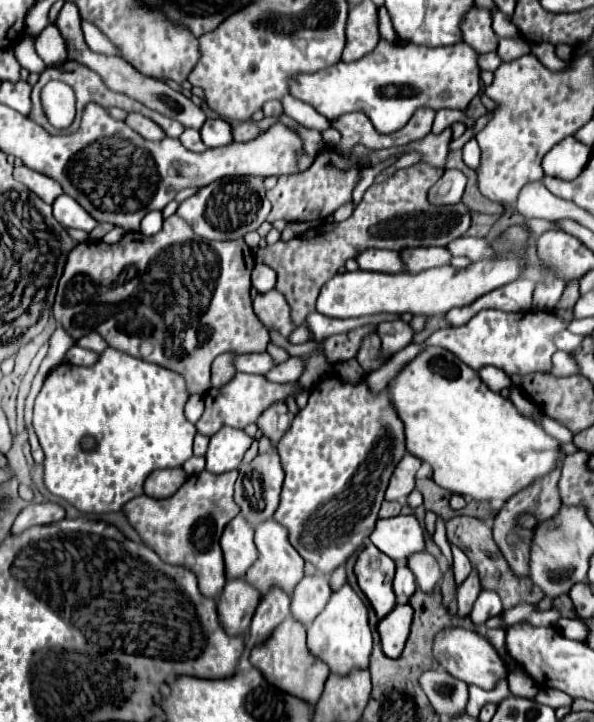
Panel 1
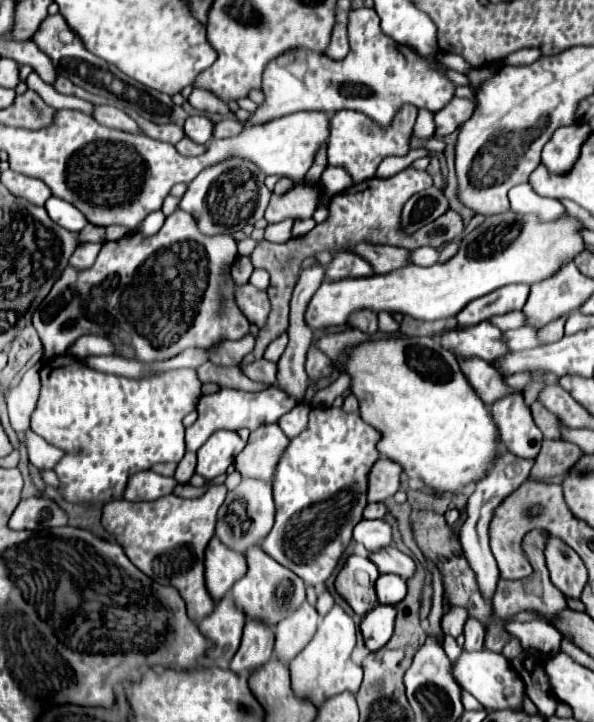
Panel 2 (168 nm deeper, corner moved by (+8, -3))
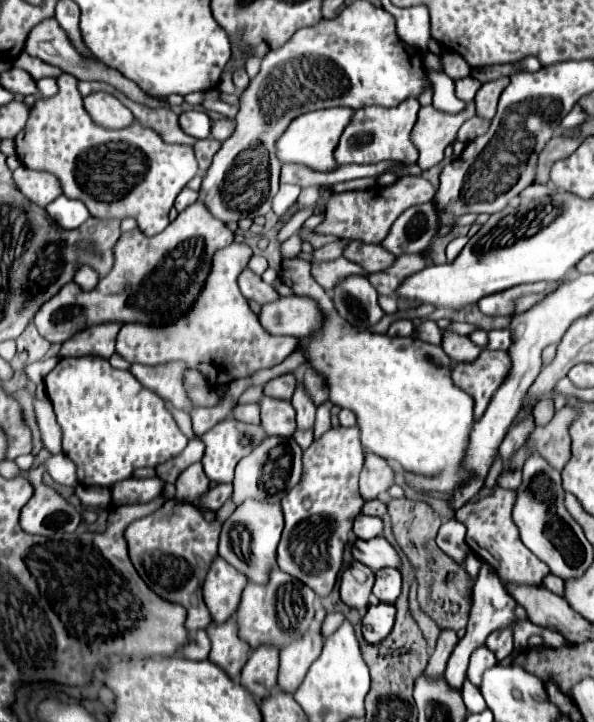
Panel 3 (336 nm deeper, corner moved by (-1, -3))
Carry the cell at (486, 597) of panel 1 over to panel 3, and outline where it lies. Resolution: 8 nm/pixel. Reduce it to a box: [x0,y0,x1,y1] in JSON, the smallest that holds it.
[467,645,497,685]

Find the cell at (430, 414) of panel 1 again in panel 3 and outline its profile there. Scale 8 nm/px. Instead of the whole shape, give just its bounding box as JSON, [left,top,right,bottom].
[281,259,475,477]

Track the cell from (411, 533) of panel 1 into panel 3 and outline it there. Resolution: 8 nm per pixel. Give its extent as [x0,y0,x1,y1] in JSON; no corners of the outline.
[353,515,383,539]

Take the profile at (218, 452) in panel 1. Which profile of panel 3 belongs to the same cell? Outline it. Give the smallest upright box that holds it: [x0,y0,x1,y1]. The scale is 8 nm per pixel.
[201,417,265,483]

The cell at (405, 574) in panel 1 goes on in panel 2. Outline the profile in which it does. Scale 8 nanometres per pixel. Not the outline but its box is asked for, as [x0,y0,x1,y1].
[376,575,406,605]

